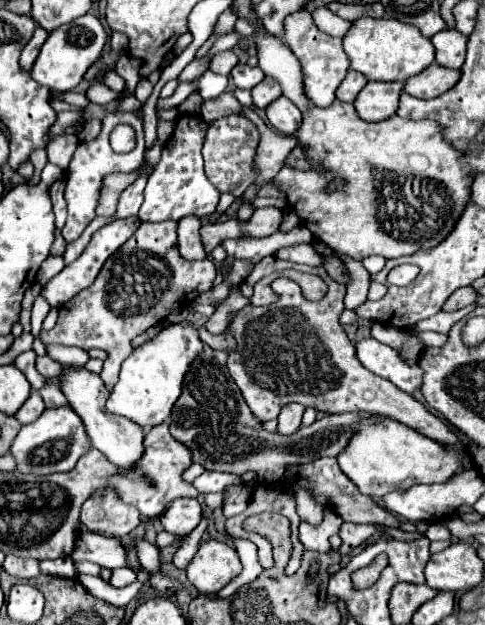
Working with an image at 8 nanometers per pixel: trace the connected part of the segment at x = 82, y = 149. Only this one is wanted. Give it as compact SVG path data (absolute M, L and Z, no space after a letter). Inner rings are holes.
M110 112L104 116L102 120L102 132L96 140L90 140L90 142L80 142L72 160L70 160L70 166L68 170L64 172L64 178L66 178L66 192L64 192L64 198L68 202L68 220L66 220L66 226L62 230L62 236L66 242L72 242L76 240L82 230L94 220L94 210L96 210L96 204L98 204L98 194L100 194L100 188L102 188L102 178L106 174L112 174L112 172L132 172L136 168L142 166L144 162L144 132L142 132L142 120L138 114L134 112L126 112L126 114L120 114L120 112ZM118 124L128 124L134 128L136 132L136 148L128 154L116 154L112 148L110 148L110 132L118 126Z

